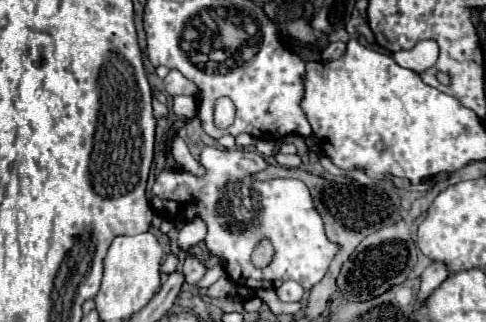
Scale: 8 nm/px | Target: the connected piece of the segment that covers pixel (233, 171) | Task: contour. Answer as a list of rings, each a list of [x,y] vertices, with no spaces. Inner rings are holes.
[[[206,146],[200,152],[200,164],[204,168],[202,176],[194,176],[186,170],[162,170],[152,186],[152,208],[166,216],[162,200],[174,200],[178,206],[194,206],[192,216],[200,216],[206,222],[208,234],[204,244],[208,252],[224,262],[224,270],[234,284],[260,290],[260,288],[276,288],[286,280],[298,282],[304,290],[310,290],[318,284],[328,264],[336,254],[336,246],[324,234],[324,222],[314,208],[308,186],[302,180],[294,178],[276,178],[268,182],[252,182],[252,176],[264,170],[268,164],[260,154],[246,150],[220,150]],[[178,174],[180,174],[180,196],[178,200]],[[232,184],[240,188],[232,188]],[[250,186],[258,190],[262,198],[262,210],[258,210],[248,224],[248,194]],[[184,200],[190,202],[184,202]],[[270,240],[274,244],[276,256],[272,264],[264,270],[254,268],[250,262],[250,254],[258,242]]]

